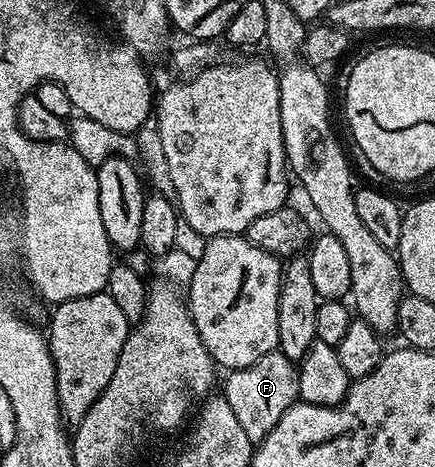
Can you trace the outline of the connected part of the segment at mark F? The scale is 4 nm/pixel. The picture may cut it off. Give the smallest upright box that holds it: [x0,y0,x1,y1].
[222,349,298,444]

